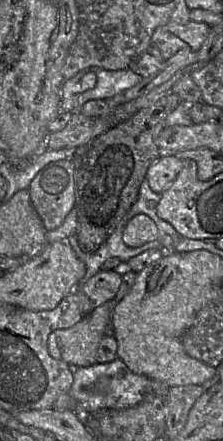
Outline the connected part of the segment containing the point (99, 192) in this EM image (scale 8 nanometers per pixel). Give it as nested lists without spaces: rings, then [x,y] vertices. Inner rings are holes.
[[[172,92],[72,150],[78,217],[76,239],[82,251],[93,253],[98,250],[137,201],[148,167],[160,155],[155,139],[164,128],[166,116],[181,102]]]

